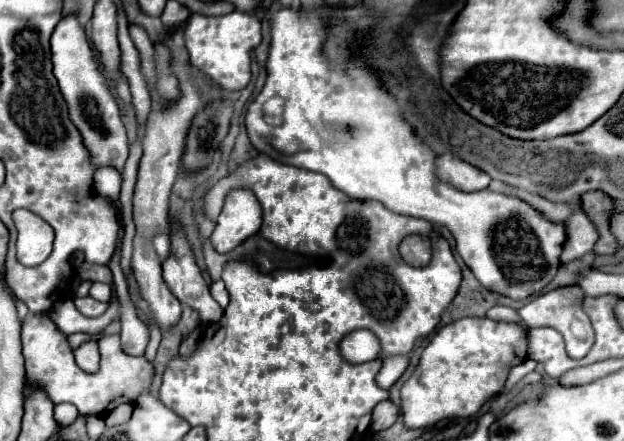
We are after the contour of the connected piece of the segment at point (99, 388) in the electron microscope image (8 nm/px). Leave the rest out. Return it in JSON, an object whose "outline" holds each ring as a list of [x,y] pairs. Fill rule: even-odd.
{"outline":[[[30,314],[22,322],[22,353],[26,359],[26,383],[34,389],[44,391],[52,403],[72,403],[78,407],[80,415],[114,409],[118,403],[136,401],[136,397],[150,387],[154,365],[144,357],[130,357],[120,347],[120,337],[110,335],[98,341],[100,347],[100,371],[84,373],[76,361],[74,353],[66,341],[66,335],[56,327],[46,314]]]}

